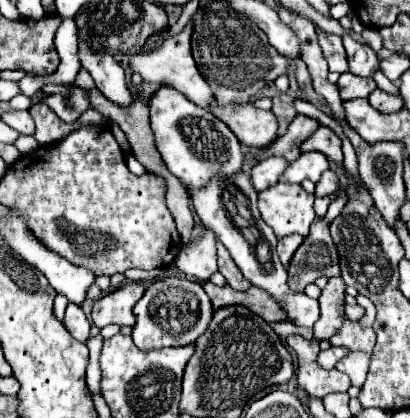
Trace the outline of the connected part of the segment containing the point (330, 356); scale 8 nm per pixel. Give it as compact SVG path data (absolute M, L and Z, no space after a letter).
M330 346L328 350L320 352L320 356L318 356L318 364L320 364L324 370L332 370L334 364L336 364L342 356L346 356L346 354L348 354L346 348L334 348L334 346Z

